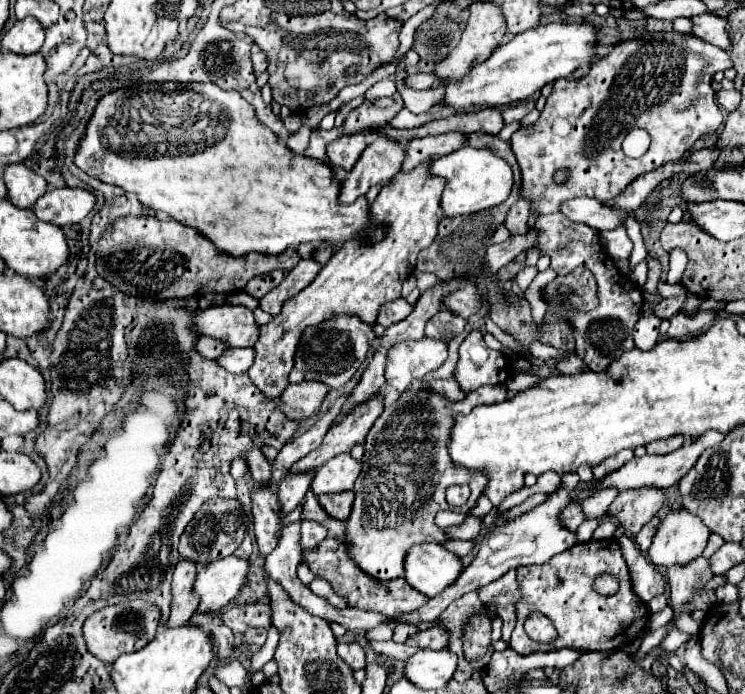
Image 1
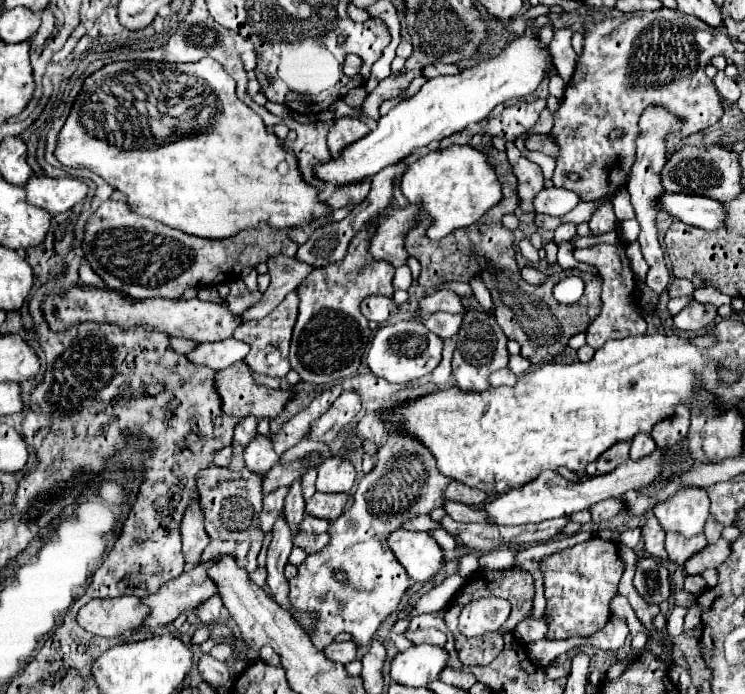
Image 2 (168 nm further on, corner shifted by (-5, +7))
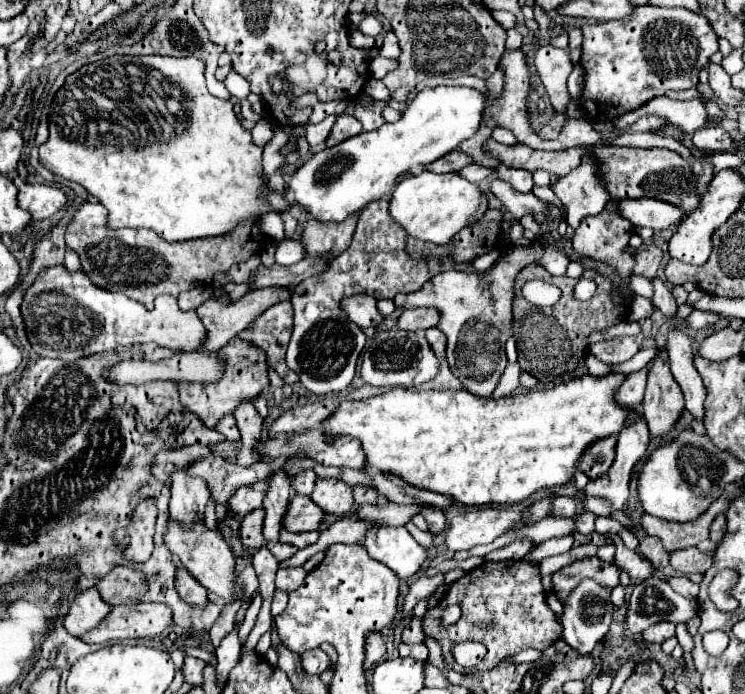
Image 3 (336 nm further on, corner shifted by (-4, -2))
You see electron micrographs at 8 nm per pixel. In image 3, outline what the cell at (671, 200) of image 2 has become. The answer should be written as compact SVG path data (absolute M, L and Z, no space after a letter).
M623 199L619 203L619 215L629 219L635 227L651 227L651 229L669 229L685 219L685 211L675 205L653 201L653 199Z

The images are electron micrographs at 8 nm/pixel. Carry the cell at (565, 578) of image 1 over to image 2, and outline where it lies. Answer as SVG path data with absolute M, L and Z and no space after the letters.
M590 538L586 542L572 546L570 550L546 558L540 570L544 574L544 596L548 618L546 638L590 636L602 630L602 626L610 616L608 602L616 594L614 584L618 584L618 580L622 578L622 562L618 560L616 542Z

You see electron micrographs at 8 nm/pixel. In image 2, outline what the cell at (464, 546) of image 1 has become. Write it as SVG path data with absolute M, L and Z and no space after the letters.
M436 528L436 530L432 530L430 534L432 534L434 540L438 540L438 544L442 544L442 550L444 550L444 552L448 552L448 550L452 550L452 548L456 546L454 538L452 538L446 530L442 530L442 528Z

